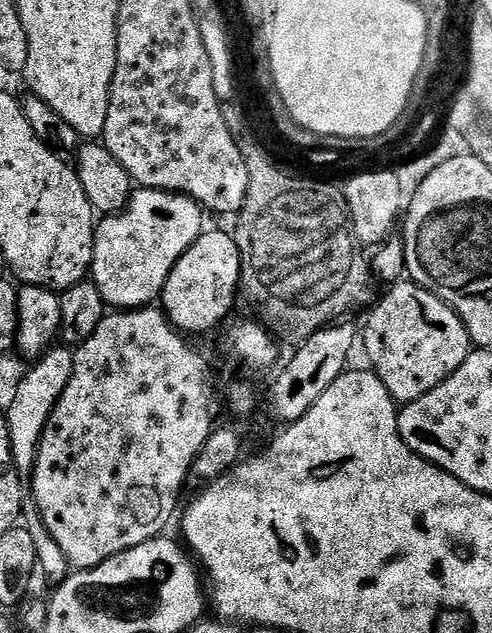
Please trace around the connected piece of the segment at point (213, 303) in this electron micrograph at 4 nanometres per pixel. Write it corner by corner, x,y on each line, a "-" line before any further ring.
209,228
183,252
181,259
167,276
159,302
170,322
182,334
205,334
230,317
229,309
233,306
233,297
239,294
240,285
241,253
236,237
230,231
228,234
225,230

